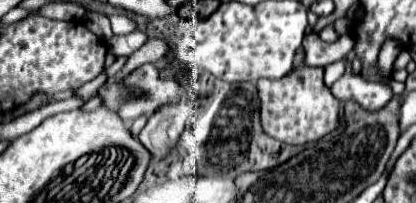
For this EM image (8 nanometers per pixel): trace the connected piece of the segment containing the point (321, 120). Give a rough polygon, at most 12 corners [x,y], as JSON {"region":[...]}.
{"region":[[302,51],[278,81],[258,81],[264,131],[284,143],[322,139],[338,99]]}

